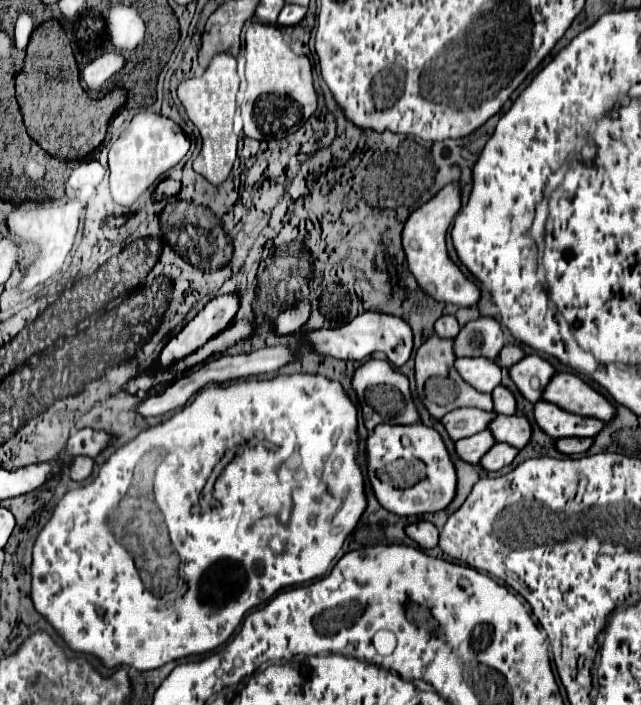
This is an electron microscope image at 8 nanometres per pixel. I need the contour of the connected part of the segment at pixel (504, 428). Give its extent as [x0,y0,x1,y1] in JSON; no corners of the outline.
[489,416,533,448]

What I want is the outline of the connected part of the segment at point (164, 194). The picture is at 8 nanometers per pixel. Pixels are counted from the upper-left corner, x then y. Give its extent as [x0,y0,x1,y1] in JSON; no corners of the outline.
[153,178,180,200]

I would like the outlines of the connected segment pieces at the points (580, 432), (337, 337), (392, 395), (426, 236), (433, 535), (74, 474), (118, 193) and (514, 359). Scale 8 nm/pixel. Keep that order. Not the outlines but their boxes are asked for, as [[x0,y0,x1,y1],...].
[[535,402,603,438],[307,312,413,368],[353,358,421,432],[403,184,481,308],[405,520,439,550],[67,456,93,482],[109,110,189,206],[497,344,525,368]]

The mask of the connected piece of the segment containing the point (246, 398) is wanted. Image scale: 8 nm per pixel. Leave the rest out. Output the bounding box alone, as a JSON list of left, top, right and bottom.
[31,374,367,672]

